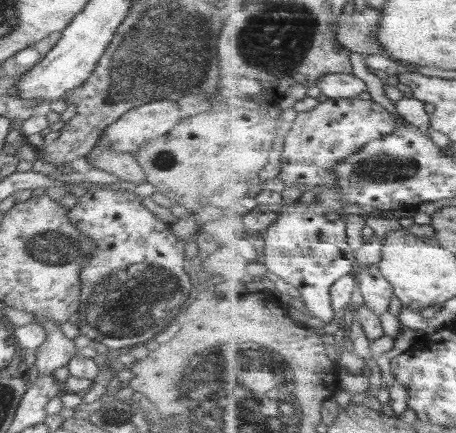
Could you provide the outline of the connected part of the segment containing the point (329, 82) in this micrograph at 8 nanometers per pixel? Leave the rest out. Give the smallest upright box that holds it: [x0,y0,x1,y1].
[316,73,369,99]

